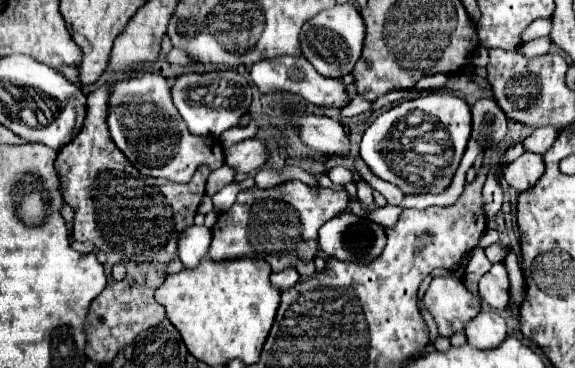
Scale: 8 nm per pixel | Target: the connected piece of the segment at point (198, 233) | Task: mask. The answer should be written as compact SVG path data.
M189 226L177 240L179 260L185 268L195 268L203 256L207 256L211 244L211 230L205 226Z

